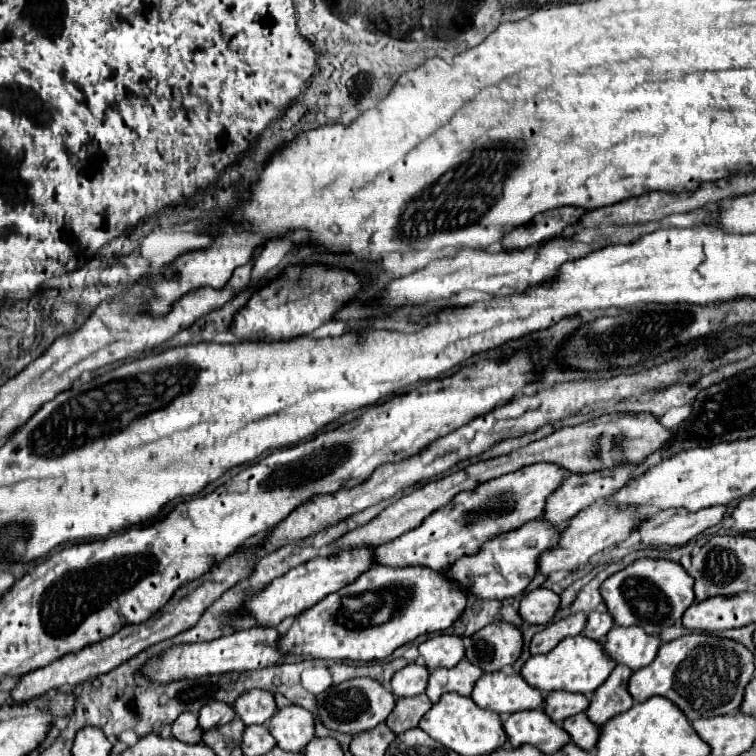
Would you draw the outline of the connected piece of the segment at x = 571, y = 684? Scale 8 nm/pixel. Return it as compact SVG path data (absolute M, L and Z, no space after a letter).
M578 634L572 638L564 638L548 654L532 656L524 664L522 676L526 678L528 684L542 690L544 694L554 692L554 690L566 690L566 692L580 692L580 694L590 696L598 686L604 684L604 680L610 676L614 666L616 666L616 662L604 652L604 646L598 640L592 640L584 634Z

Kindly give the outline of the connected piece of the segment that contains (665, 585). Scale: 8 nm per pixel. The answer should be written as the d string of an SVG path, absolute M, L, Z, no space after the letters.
M640 558L606 578L600 592L618 626L640 626L646 632L660 634L664 628L680 622L682 614L692 606L694 578L690 578L680 562L666 558Z

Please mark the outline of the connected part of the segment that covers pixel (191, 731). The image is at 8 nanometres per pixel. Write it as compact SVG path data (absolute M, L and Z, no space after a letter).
M182 712L172 724L172 736L182 742L202 742L202 728L198 726L198 714Z

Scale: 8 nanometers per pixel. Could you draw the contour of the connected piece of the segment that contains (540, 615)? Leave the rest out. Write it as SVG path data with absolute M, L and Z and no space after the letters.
M538 588L522 596L518 612L528 624L548 624L558 608L560 608L560 596L552 590Z

